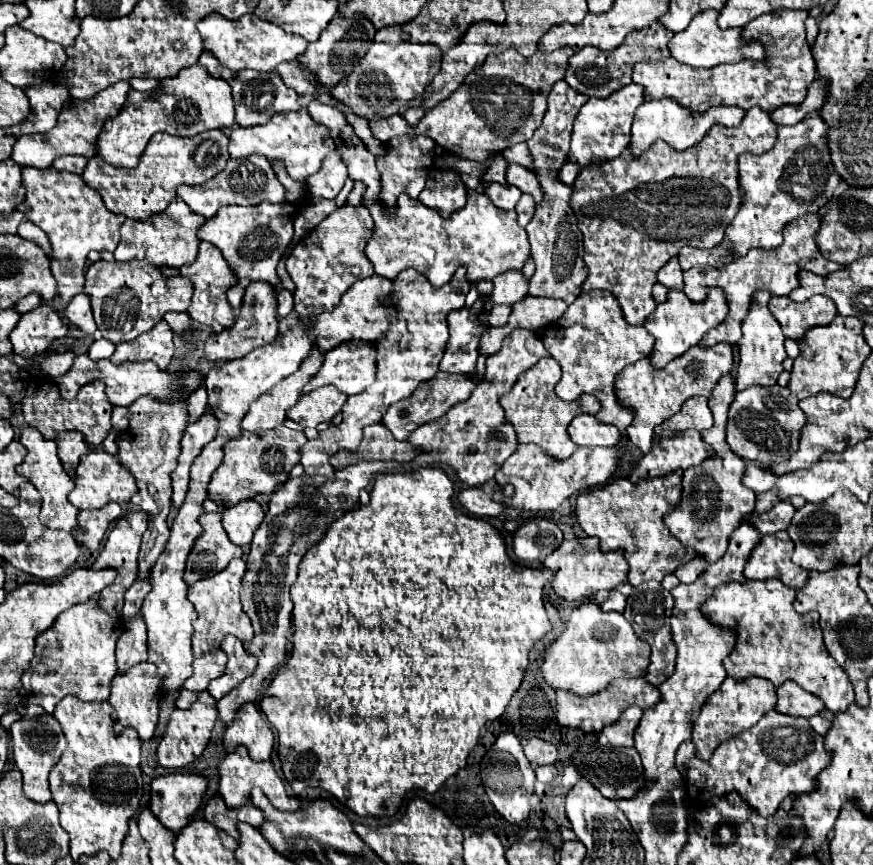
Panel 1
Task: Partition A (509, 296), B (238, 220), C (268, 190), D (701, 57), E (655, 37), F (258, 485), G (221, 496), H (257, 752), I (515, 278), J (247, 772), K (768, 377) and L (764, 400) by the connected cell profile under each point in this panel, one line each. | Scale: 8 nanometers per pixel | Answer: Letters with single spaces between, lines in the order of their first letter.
A I
B
C
D
E
F G
H
J
K
L

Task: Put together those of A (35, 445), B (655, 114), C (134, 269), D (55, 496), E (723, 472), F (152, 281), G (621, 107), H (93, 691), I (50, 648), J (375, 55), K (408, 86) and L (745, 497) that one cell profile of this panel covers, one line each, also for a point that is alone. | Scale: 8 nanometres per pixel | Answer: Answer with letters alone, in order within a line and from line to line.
A D
B
C F
E L
G
H I
J K

